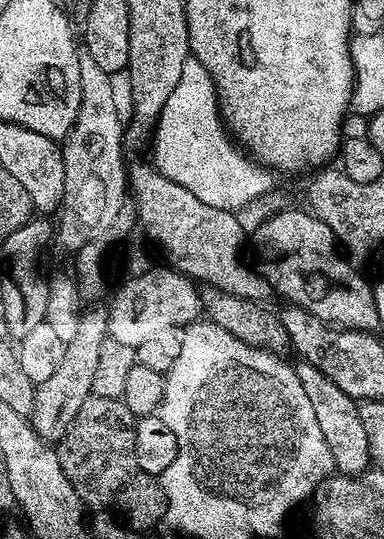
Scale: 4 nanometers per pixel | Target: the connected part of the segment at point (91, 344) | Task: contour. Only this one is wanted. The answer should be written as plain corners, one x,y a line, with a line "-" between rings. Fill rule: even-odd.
100,305
93,307
96,307
93,311
83,312
80,334
75,339
67,340
60,368
37,386
30,422
45,443
56,445
64,439
72,423
80,415
82,403
92,395
94,369
98,365
104,340
109,338
107,310
103,306
100,308

